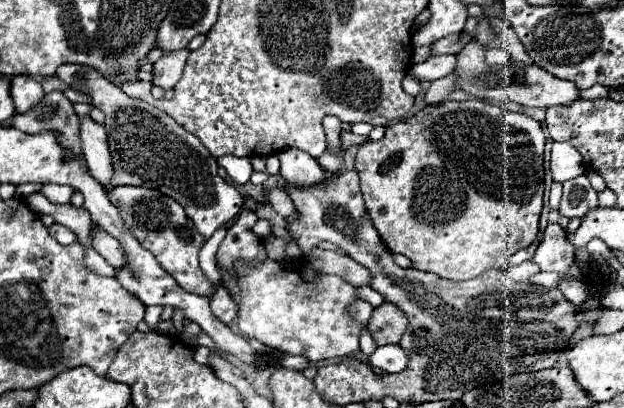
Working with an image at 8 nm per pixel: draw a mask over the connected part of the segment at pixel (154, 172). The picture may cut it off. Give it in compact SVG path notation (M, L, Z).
M61 65L55 73L71 89L91 97L93 107L99 107L107 121L105 131L109 137L109 149L115 167L115 185L141 185L161 191L183 205L187 217L195 223L205 241L215 229L235 219L243 207L243 195L217 175L217 161L199 143L195 135L189 135L169 115L157 111L141 99L133 99L121 91L111 79L103 77L97 69L85 65Z

